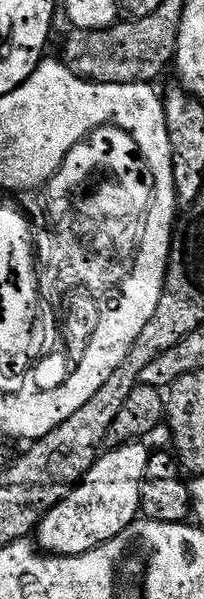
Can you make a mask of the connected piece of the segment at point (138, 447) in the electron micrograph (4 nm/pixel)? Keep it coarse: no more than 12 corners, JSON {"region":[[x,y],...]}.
{"region":[[122,445],[38,524],[36,545],[80,556],[122,537],[151,450]]}

